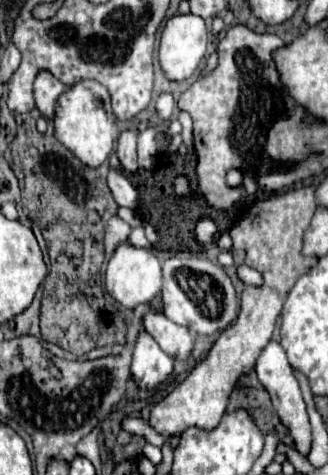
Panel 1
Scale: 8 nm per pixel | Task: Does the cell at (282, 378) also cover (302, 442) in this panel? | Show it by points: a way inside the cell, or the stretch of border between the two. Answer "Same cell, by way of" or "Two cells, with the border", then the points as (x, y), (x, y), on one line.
Same cell, by way of (289, 407)

